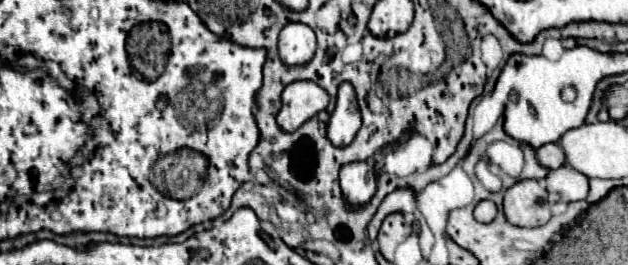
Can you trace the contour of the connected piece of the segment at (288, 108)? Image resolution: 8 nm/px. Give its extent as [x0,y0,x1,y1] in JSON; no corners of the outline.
[277,80,329,132]

